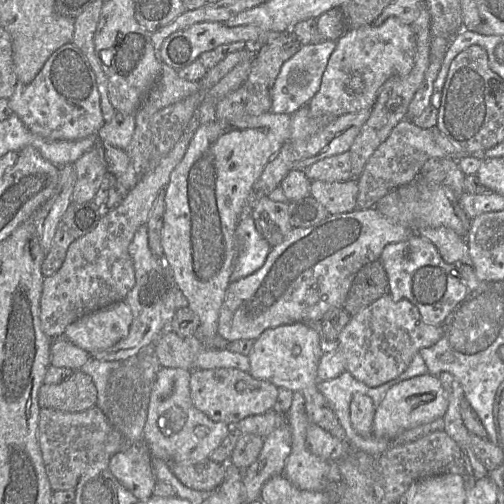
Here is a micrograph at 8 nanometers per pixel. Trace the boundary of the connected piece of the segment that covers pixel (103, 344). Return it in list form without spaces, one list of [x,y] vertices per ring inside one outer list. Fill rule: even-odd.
[[[124,301],[83,315],[65,328],[64,337],[88,353],[115,345],[126,337],[132,312]]]

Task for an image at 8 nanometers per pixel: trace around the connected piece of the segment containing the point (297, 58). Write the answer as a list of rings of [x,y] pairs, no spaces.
[[[334,40],[302,45],[299,51],[282,65],[274,85],[270,89],[272,113],[292,116],[301,107],[307,105],[320,88],[323,73],[335,48],[336,41]]]

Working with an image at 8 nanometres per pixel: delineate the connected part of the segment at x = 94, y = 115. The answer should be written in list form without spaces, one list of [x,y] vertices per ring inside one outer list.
[[[72,42],[55,50],[30,83],[18,81],[8,103],[29,131],[48,140],[79,140],[97,135],[105,123],[94,72]]]

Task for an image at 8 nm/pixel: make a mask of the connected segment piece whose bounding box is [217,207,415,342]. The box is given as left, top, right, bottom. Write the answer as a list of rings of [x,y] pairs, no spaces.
[[[374,207],[329,215],[313,226],[293,228],[280,244],[271,248],[260,269],[229,283],[219,309],[218,334],[228,342],[255,340],[268,328],[295,322],[321,321],[330,309],[344,307],[352,281],[364,265],[380,260],[387,244],[406,241],[414,233],[411,227],[390,221]]]

